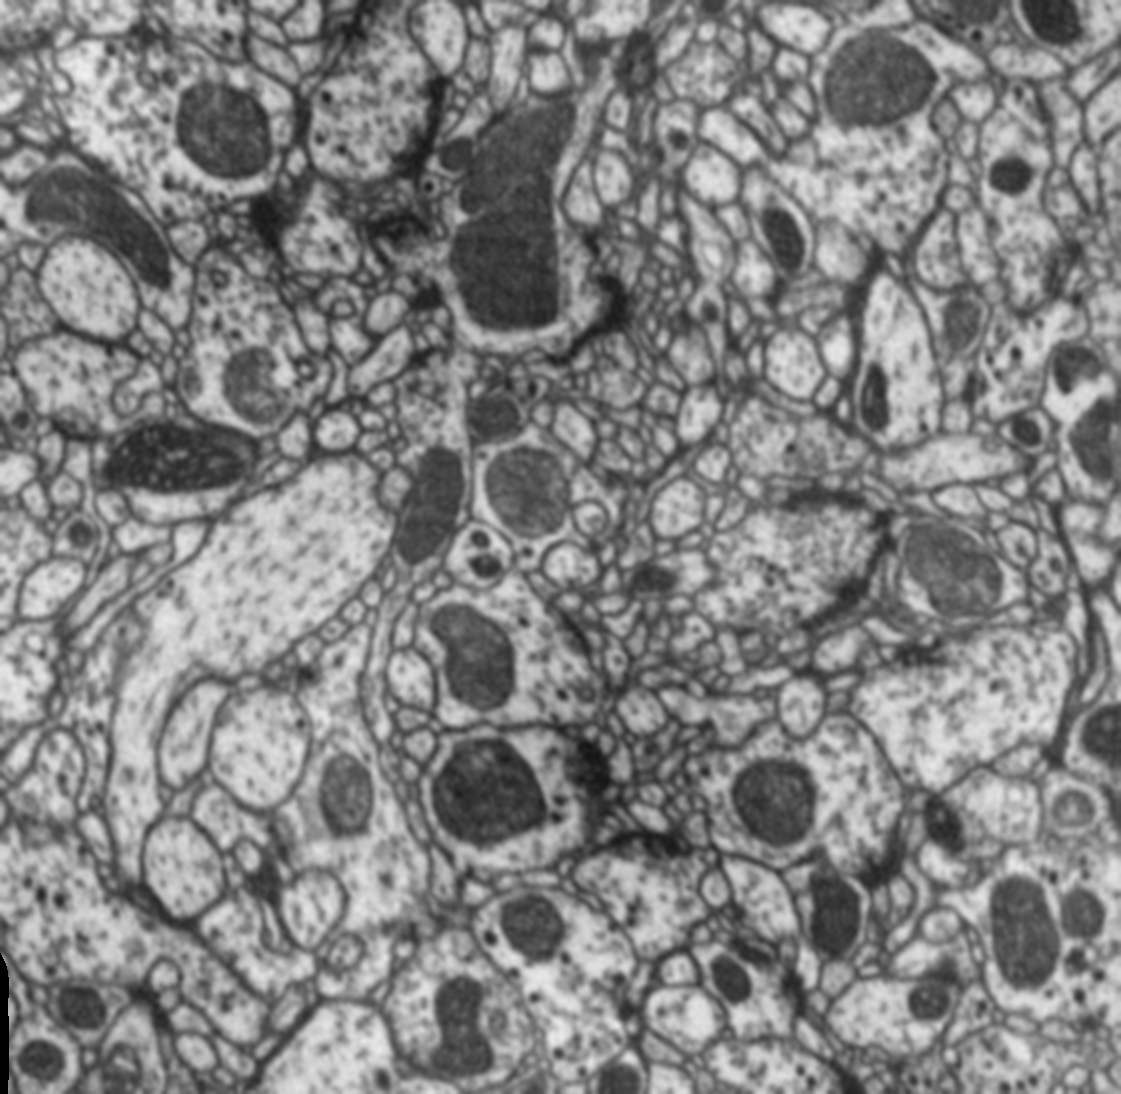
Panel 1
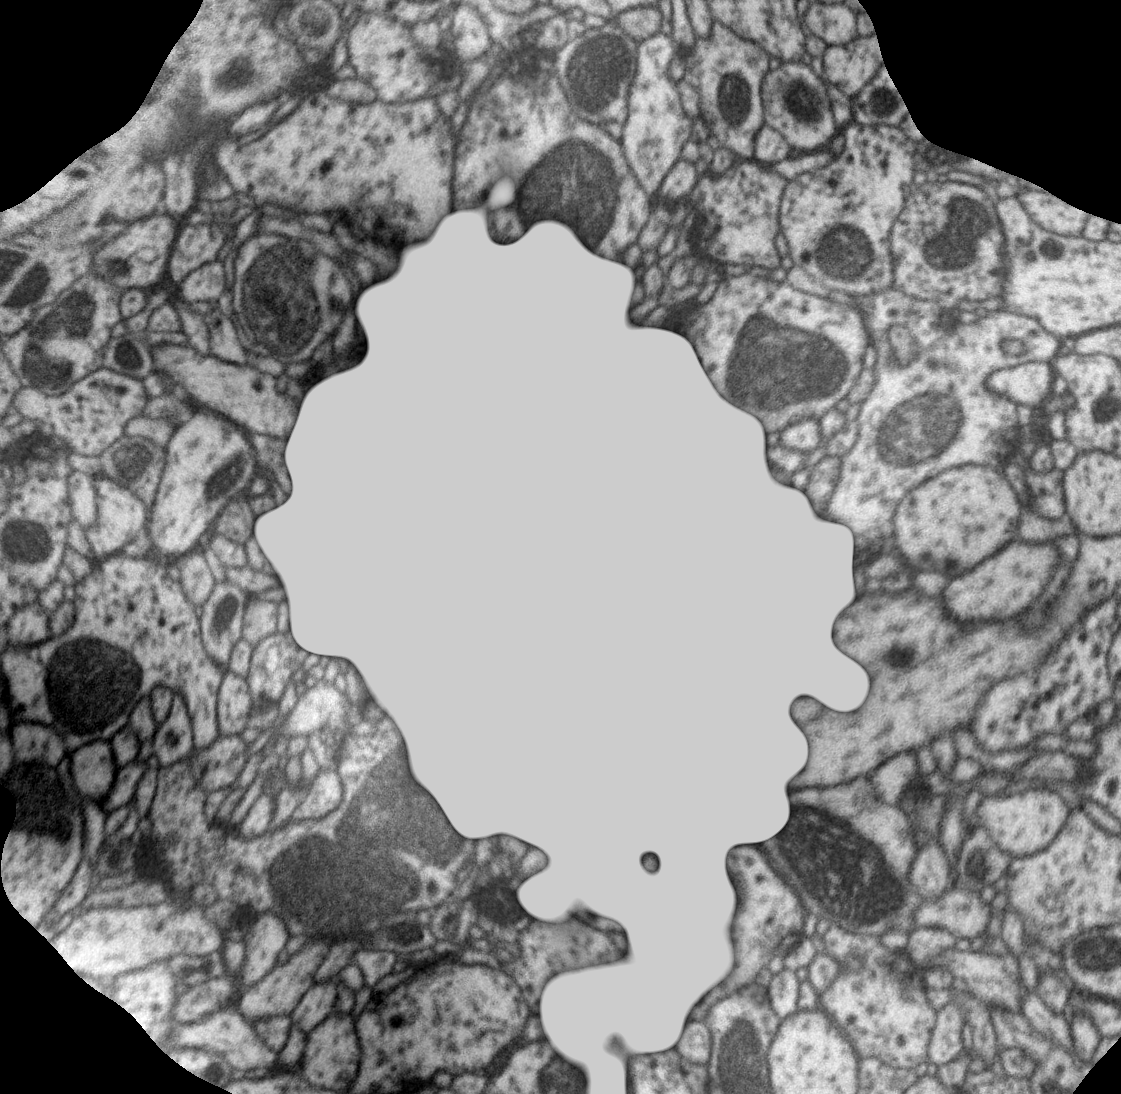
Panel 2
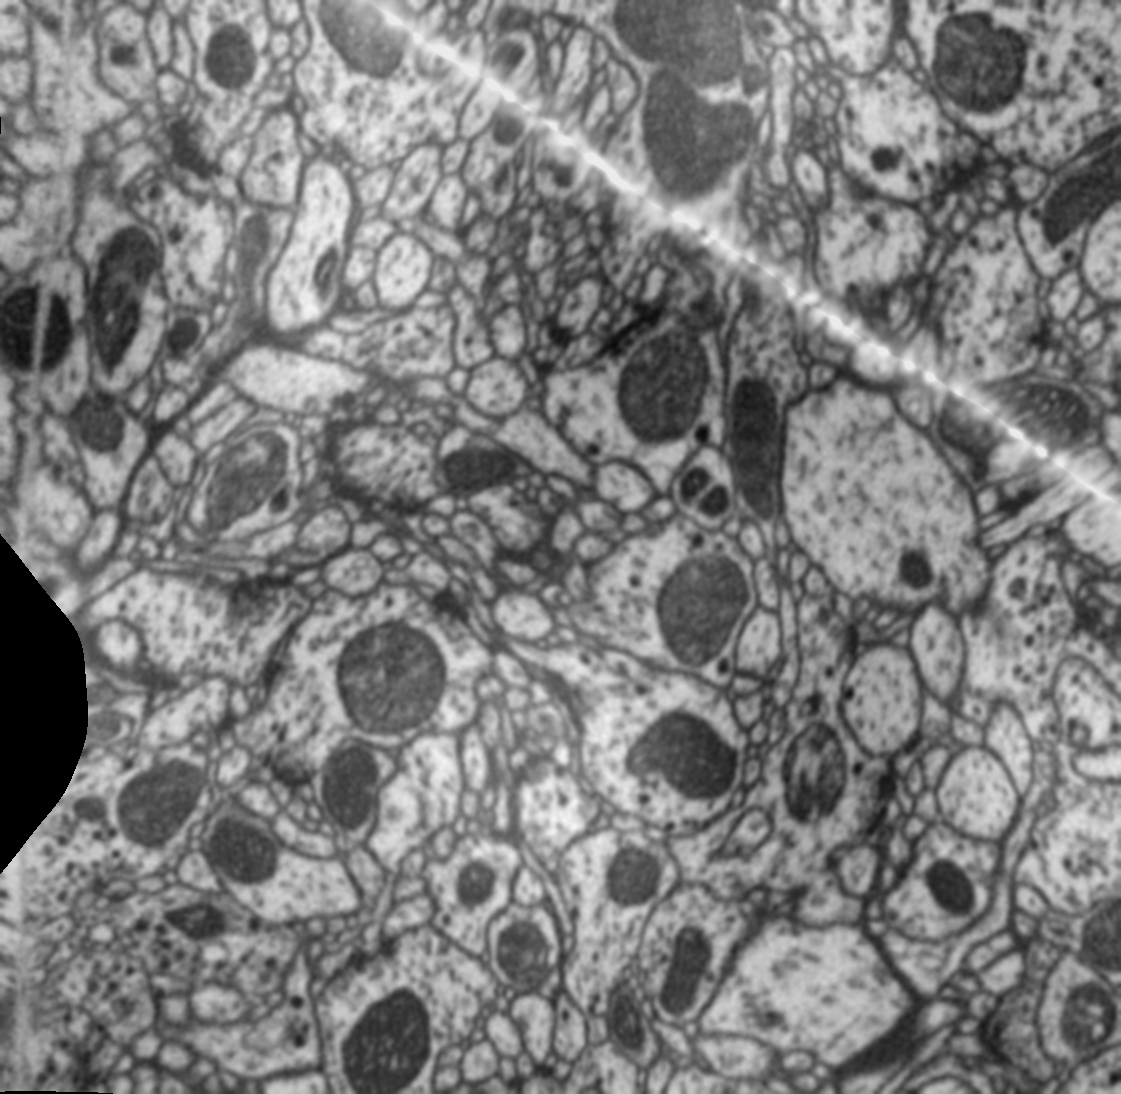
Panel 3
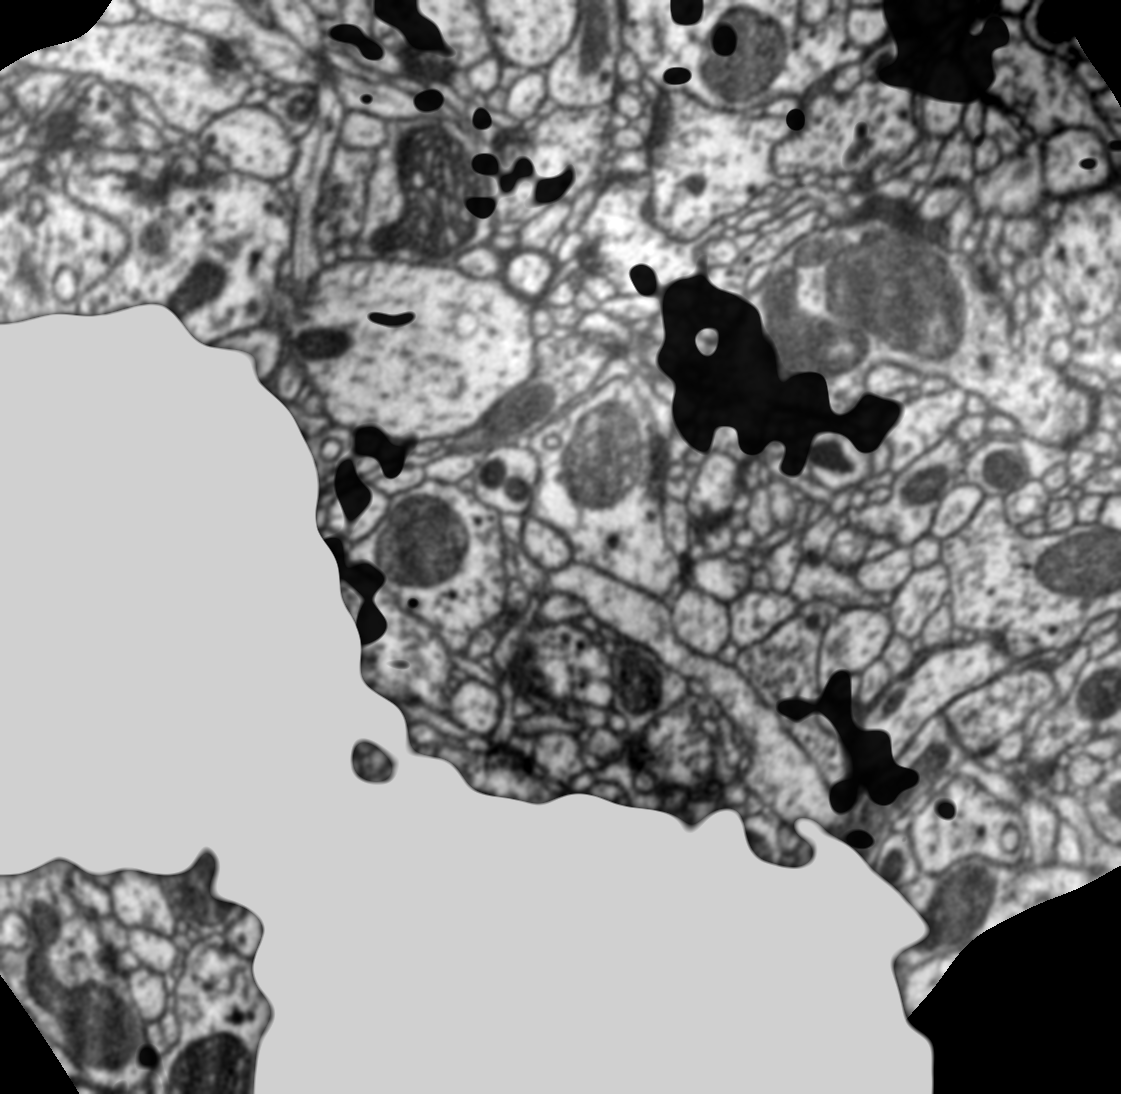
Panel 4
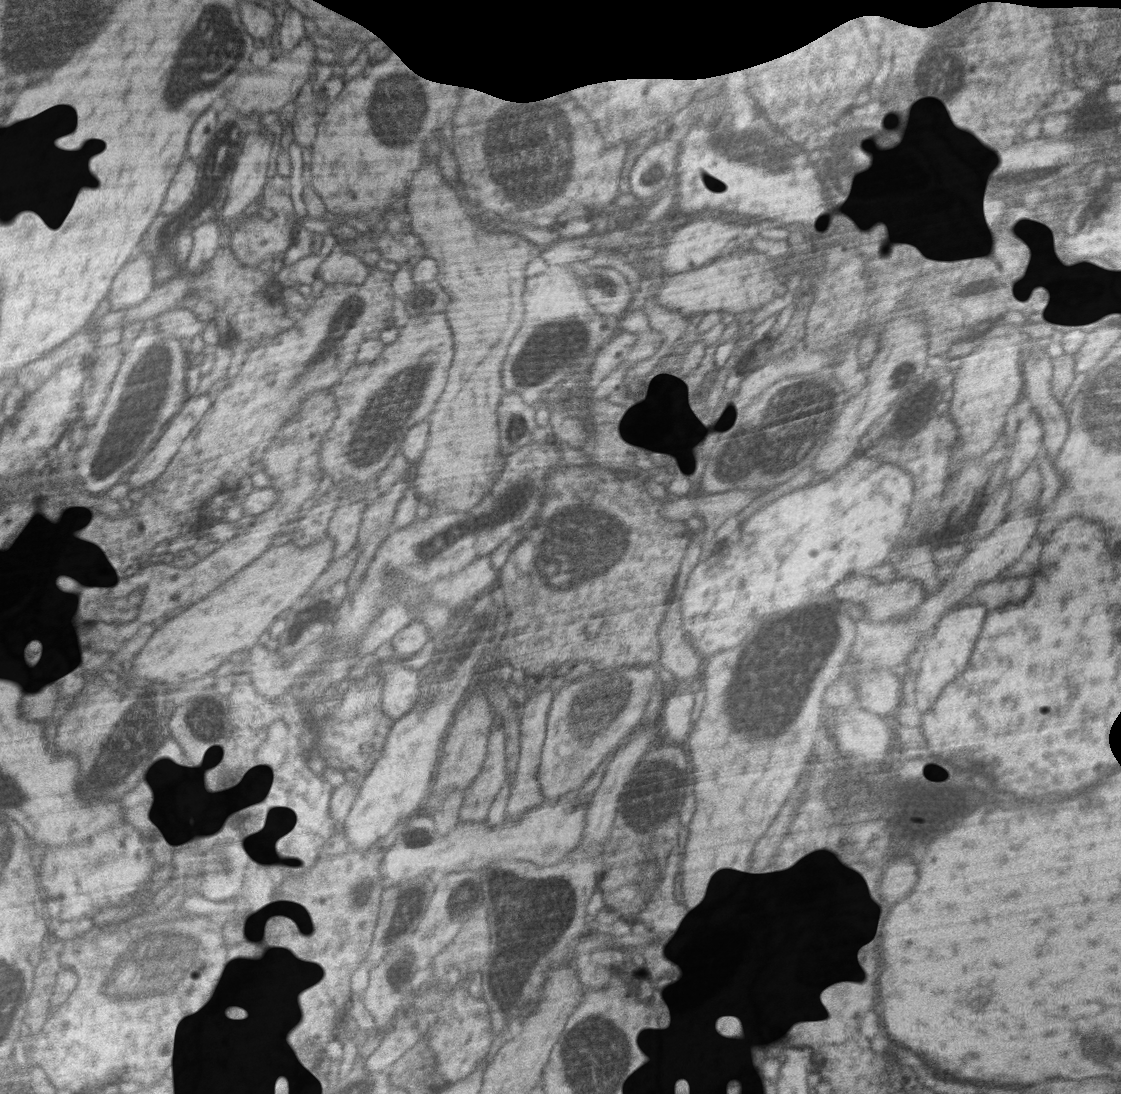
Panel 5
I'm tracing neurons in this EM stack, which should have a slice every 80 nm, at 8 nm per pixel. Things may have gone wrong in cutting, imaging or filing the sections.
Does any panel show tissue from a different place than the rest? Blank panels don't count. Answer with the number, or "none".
5

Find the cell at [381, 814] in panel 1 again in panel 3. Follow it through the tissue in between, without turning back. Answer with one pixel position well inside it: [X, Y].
[814, 743]

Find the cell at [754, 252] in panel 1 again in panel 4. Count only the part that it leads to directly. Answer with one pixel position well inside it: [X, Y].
[886, 575]

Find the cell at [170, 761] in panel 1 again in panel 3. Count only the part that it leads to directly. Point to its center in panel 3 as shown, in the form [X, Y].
[934, 639]

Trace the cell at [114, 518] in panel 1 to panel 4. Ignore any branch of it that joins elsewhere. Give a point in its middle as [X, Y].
[361, 131]

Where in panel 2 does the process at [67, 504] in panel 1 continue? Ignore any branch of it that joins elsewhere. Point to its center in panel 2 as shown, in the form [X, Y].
[965, 914]

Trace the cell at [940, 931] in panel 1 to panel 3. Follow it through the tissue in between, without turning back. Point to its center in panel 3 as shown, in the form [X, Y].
[257, 799]

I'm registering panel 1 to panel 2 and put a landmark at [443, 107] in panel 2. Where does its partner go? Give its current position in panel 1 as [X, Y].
[924, 787]

